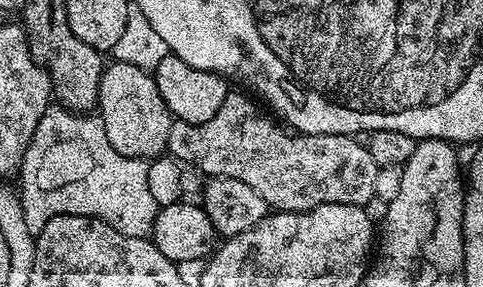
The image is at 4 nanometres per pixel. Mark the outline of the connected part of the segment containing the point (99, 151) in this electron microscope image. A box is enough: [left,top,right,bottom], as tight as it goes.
[17,105,160,239]

